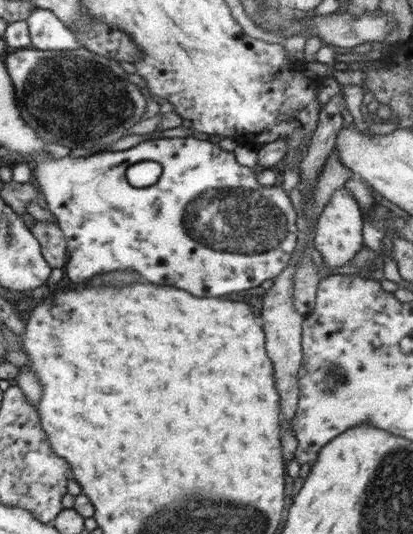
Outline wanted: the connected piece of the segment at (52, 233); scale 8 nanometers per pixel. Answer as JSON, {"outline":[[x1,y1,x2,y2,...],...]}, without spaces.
{"outline":[[36,221,29,226,42,242,43,254,47,262,55,268,63,268,67,262,66,238,60,226,54,222]]}

